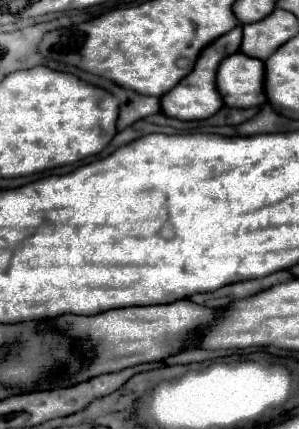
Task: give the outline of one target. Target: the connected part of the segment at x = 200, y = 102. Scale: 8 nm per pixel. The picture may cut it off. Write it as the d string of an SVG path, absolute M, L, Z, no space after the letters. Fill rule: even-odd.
M240 26L232 28L230 32L222 34L206 48L202 48L192 72L184 76L180 84L176 84L176 88L172 88L160 98L160 110L176 120L206 120L208 116L216 114L222 108L222 104L220 104L220 96L216 96L216 88L212 88L212 72L216 72L216 64L220 64L220 56L228 56L228 52L238 52L238 48L240 48Z

